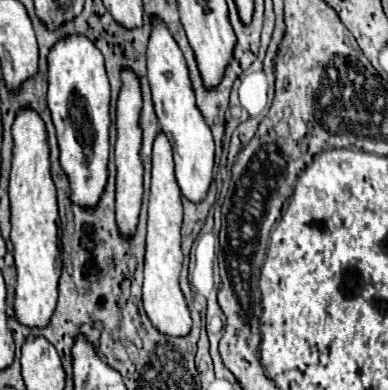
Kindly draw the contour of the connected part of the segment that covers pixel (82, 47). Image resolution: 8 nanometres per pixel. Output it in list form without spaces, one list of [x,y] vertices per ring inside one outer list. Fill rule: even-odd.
[[[82,34],[60,38],[48,52],[48,108],[58,134],[60,162],[72,186],[72,202],[92,208],[108,178],[110,84],[100,50]]]

